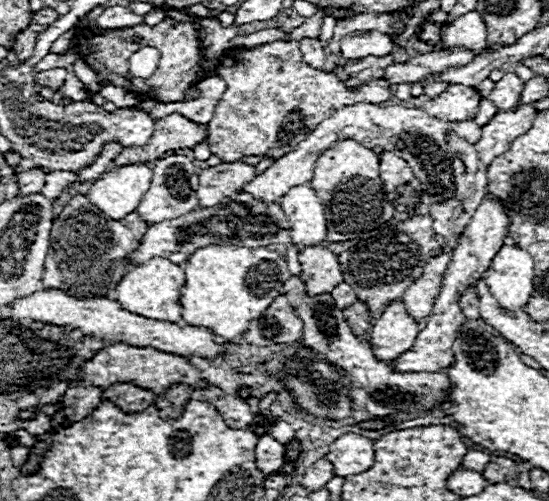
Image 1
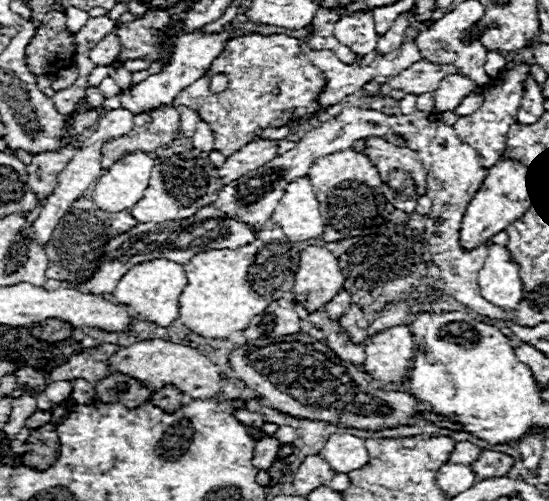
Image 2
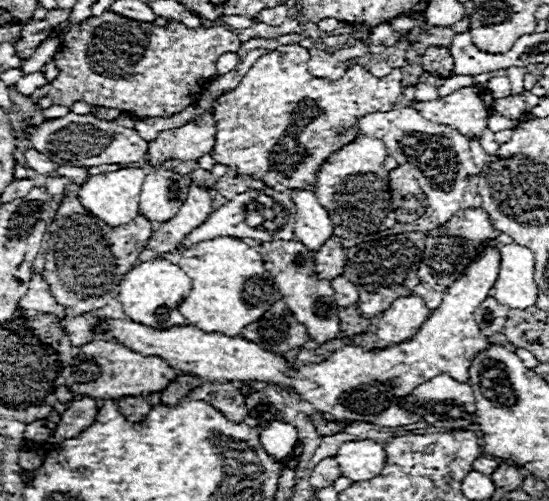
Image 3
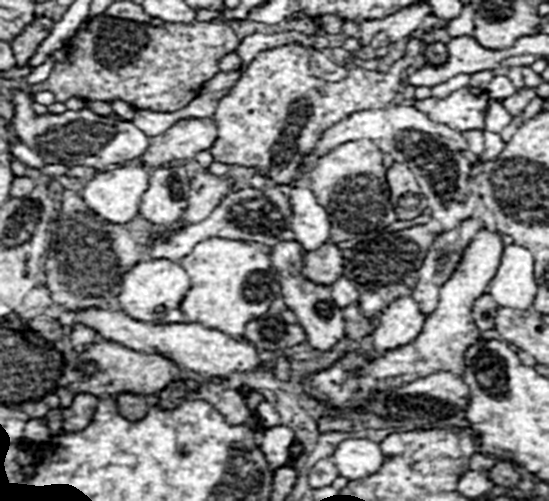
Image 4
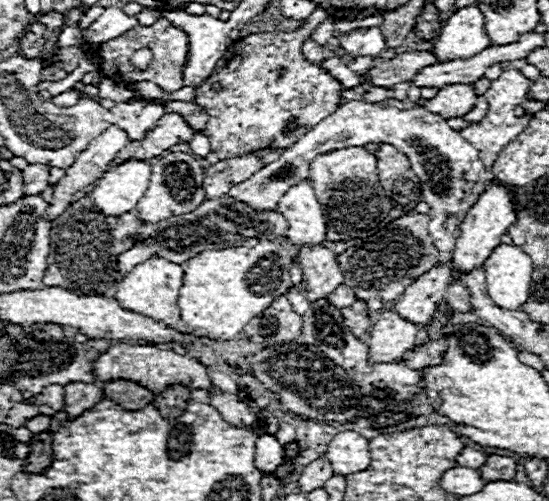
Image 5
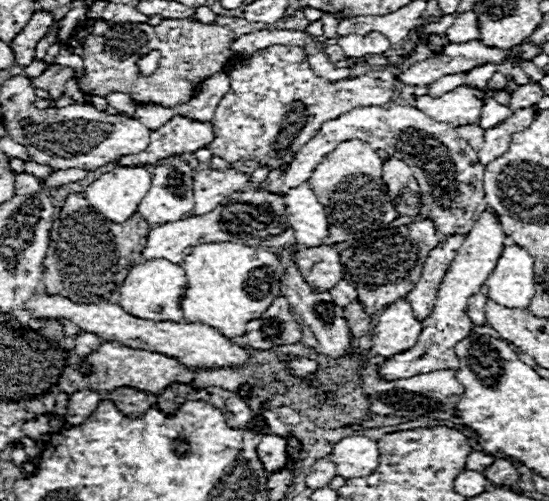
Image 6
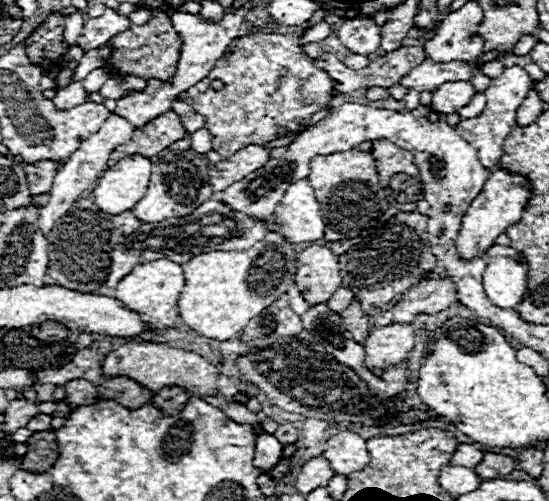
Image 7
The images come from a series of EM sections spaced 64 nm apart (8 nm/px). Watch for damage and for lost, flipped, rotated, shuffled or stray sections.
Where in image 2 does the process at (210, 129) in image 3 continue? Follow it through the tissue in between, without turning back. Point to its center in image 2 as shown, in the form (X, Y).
(152, 130)

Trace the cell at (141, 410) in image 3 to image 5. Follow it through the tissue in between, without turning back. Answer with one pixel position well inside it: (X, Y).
(132, 397)

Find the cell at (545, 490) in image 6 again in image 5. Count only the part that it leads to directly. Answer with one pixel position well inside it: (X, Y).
(537, 470)

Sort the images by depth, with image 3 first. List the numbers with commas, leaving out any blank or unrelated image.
3, 4, 6, 1, 5, 7, 2

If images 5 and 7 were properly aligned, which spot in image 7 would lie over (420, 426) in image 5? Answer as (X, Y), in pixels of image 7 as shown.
(420, 426)

